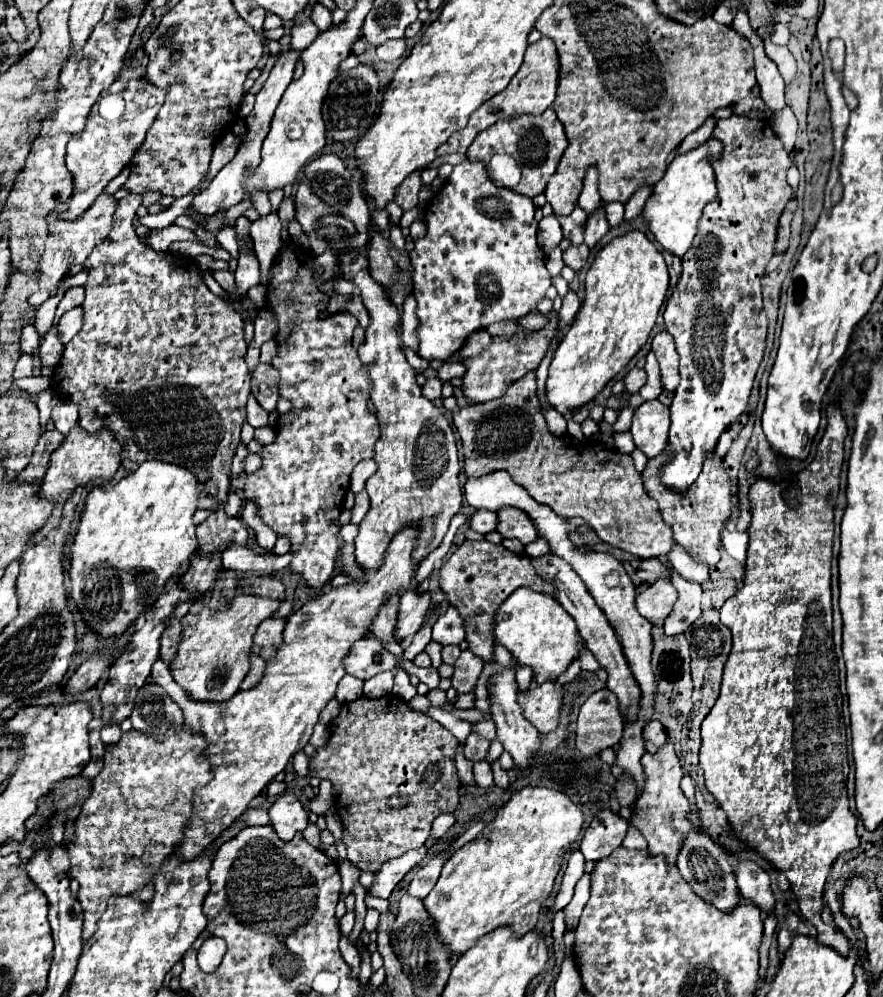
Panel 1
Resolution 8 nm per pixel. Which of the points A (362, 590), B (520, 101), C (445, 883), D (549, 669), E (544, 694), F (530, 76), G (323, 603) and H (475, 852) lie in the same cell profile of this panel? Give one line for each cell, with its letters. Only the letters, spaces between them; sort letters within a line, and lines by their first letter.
A G
B F
C H
D
E

